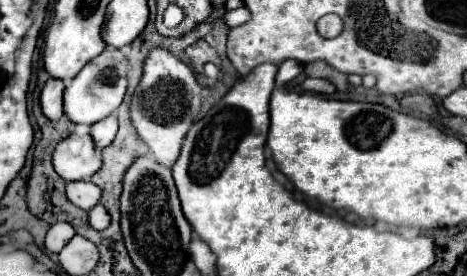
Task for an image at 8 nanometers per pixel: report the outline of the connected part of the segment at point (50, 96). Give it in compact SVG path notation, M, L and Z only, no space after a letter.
M49 79L43 87L41 109L51 121L63 117L63 91L65 91L65 83L59 79Z

